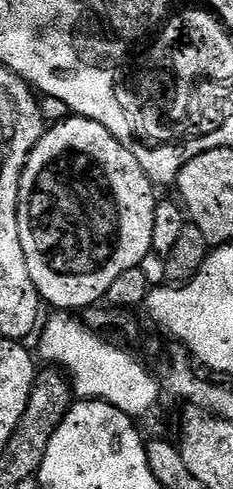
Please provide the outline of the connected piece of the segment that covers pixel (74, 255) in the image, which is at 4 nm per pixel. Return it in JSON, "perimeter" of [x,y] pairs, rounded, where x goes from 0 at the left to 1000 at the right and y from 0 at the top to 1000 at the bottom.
{"perimeter":[[[283,237],[270,249],[249,249],[236,258],[227,252],[120,319],[112,342],[86,360],[86,401],[77,403],[86,507],[103,507],[103,532],[120,532],[120,564],[137,564],[137,581],[155,581],[167,611],[185,620],[219,618],[223,624],[253,626],[266,632],[253,636],[266,638],[335,638],[318,634],[352,638],[451,611],[481,573],[498,573],[515,556],[549,556],[549,548],[609,544],[622,528],[648,526],[652,519],[652,450],[670,419],[661,395],[670,395],[670,382],[618,352],[618,344],[601,344],[601,327],[567,319],[558,299],[494,268],[446,262],[446,254],[412,254],[412,245],[330,237]]]}

